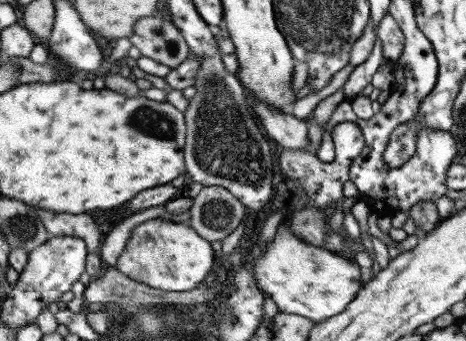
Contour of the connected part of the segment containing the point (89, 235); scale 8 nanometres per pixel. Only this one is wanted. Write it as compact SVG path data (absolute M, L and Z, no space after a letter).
M35 209L43 220L51 236L71 235L85 241L88 253L98 251L102 244L102 235L97 223L89 215L69 215L69 213L51 213L45 209Z

